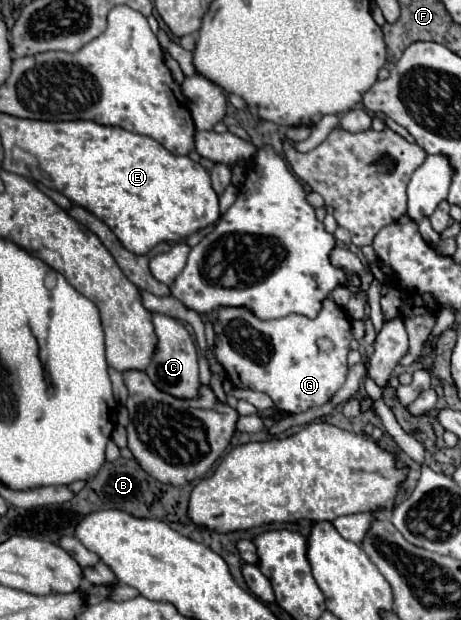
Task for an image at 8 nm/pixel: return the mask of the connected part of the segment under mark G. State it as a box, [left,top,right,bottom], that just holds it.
[214,297,352,413]

